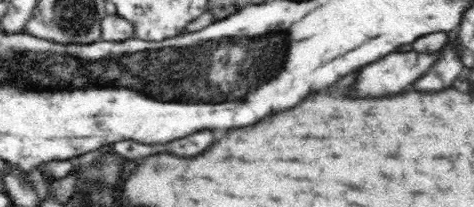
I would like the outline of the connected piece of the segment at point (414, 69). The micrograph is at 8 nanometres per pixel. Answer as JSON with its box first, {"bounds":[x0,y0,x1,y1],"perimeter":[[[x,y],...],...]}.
{"bounds":[351,50,442,98],"perimeter":[[[398,50],[391,52],[391,54],[387,54],[384,58],[373,62],[359,72],[355,88],[351,88],[351,94],[355,98],[361,98],[361,96],[363,98],[377,98],[377,96],[379,98],[387,98],[387,96],[401,94],[401,92],[405,92],[407,84],[415,84],[425,72],[430,70],[431,66],[439,60],[441,53],[442,50],[439,50],[439,52],[423,52],[423,54],[414,50],[406,53]]]}

